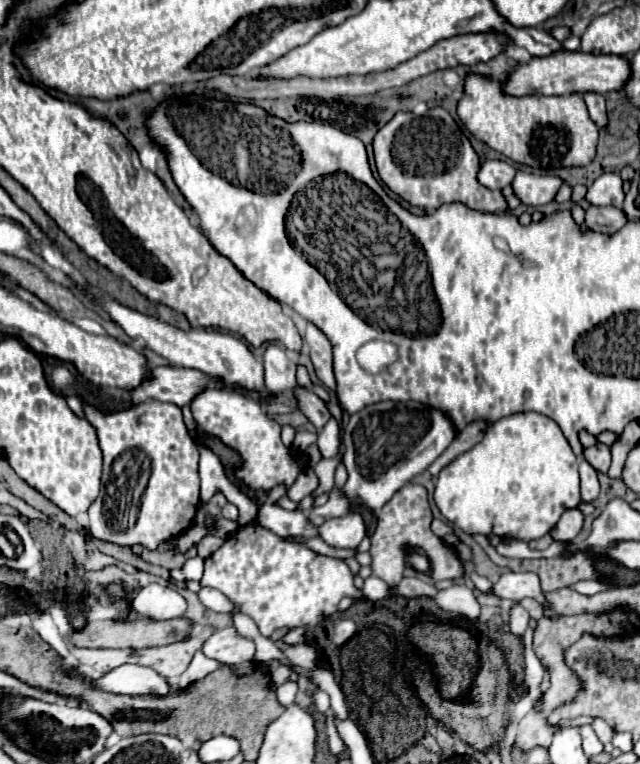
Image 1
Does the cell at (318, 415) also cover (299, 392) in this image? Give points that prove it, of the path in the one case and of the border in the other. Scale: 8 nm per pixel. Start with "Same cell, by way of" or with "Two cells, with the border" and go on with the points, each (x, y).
Same cell, by way of (317, 415)

